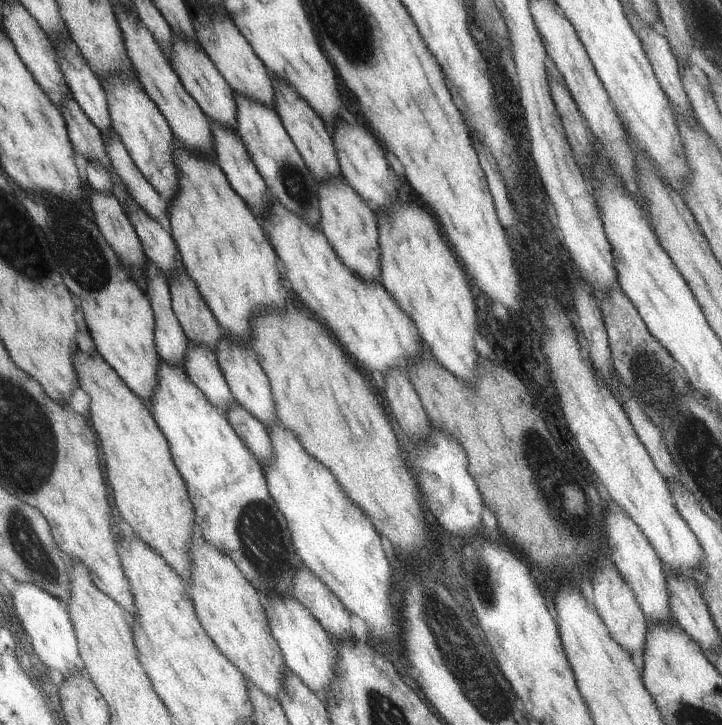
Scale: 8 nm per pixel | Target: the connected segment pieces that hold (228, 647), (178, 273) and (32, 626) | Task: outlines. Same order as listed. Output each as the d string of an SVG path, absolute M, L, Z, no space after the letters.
M199 533L190 544L190 556L192 576L188 595L192 598L200 625L218 651L238 668L248 682L264 692L268 698L278 700L289 671L282 652L269 631L260 593L244 579L242 572L228 556L212 548Z
M181 263L169 278L169 294L173 314L186 339L192 344L204 344L215 351L223 334Z
M20 581L16 582L16 586L10 594L12 594L16 614L24 626L24 630L28 632L28 640L32 644L34 658L41 661L48 668L48 671L58 671L64 676L64 679L72 674L84 672L84 664L78 651L78 640L67 610L67 604L34 584Z

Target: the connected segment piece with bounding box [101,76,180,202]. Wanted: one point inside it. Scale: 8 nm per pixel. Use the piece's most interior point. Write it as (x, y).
(138, 123)

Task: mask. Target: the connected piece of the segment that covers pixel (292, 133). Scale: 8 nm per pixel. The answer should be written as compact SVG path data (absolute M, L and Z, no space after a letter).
M273 78L272 84L274 84L274 94L276 94L274 96L275 112L278 114L288 137L302 156L306 167L310 170L310 174L314 176L314 180L318 183L332 180L332 178L340 178L342 180L340 164L336 155L336 146L334 146L334 140L328 126L306 104L306 100L302 100L302 96L296 94L296 90L290 84L286 84L284 80L278 80L278 78Z

